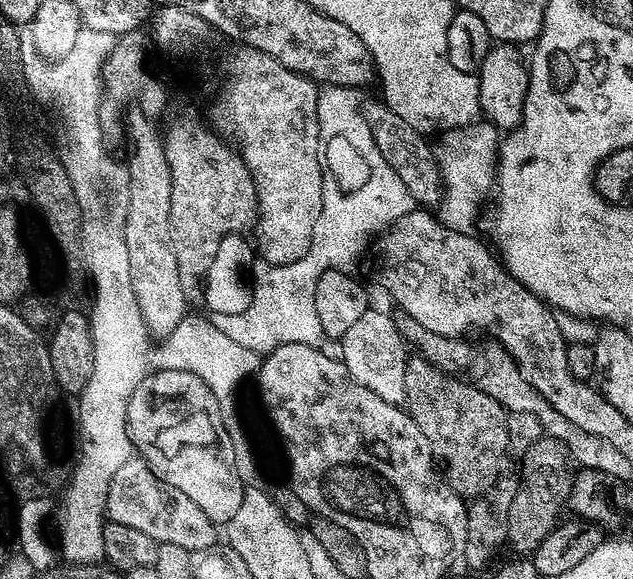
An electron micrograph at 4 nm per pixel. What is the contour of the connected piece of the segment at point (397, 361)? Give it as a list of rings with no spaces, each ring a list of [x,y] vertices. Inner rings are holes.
[[[369,308],[363,312],[359,320],[351,328],[347,329],[346,334],[339,340],[341,346],[341,358],[343,369],[350,379],[356,385],[367,388],[371,392],[375,392],[375,396],[379,396],[379,400],[383,400],[392,406],[401,406],[406,401],[407,389],[405,390],[405,381],[410,381],[410,359],[407,357],[407,343],[403,336],[400,335],[396,328],[394,319],[388,314],[385,315],[381,310]]]

